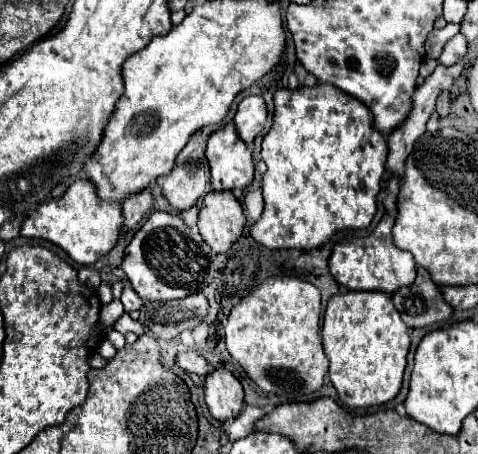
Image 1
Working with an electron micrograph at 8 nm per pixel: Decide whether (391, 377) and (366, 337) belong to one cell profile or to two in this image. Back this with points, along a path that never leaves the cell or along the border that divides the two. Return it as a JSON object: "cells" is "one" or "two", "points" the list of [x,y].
{"cells":"one","points":[[392,370],[381,368],[374,339]]}

